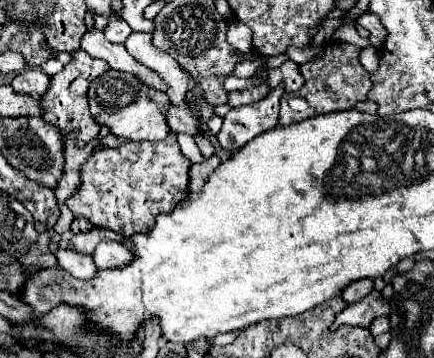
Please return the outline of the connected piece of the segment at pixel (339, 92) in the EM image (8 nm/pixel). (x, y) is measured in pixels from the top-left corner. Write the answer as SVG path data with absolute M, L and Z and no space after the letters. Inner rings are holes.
M328 42L324 46L322 56L306 62L300 66L300 74L304 76L304 86L294 92L294 94L284 94L280 100L280 124L292 124L292 122L300 122L306 118L306 114L326 114L326 112L336 112L336 110L348 110L354 108L358 102L366 100L366 94L370 90L370 76L364 70L364 66L358 60L360 48L346 44L346 42ZM286 96L298 96L302 100L308 102L308 110L310 112L294 112L292 108L286 108Z

